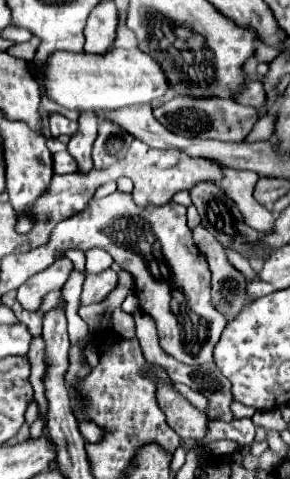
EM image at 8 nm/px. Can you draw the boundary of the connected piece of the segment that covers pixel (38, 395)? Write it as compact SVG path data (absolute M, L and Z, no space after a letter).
M33 337L29 361L31 361L31 385L35 389L35 401L39 405L39 415L45 419L43 435L47 435L47 439L49 439L49 433L47 433L47 397L45 397L45 387L43 387L43 375L47 373L47 357L45 357L43 337Z

